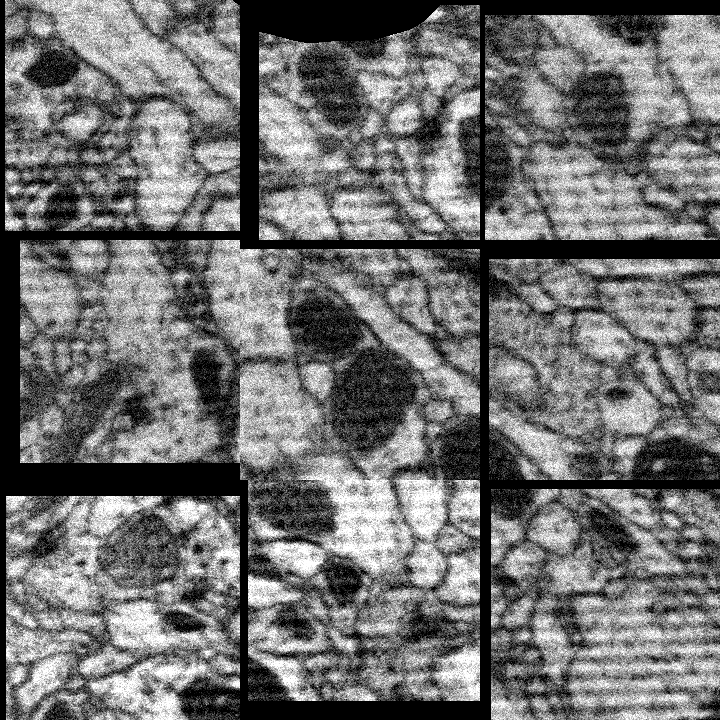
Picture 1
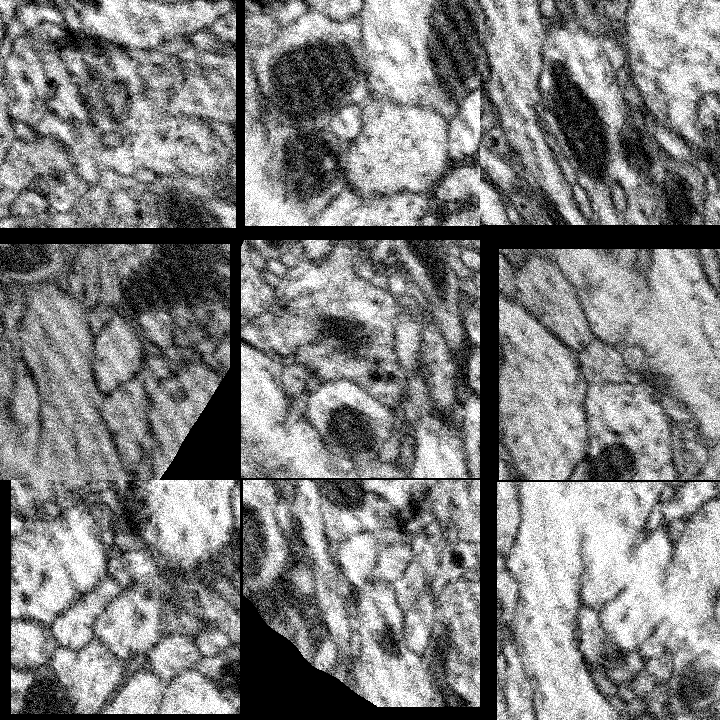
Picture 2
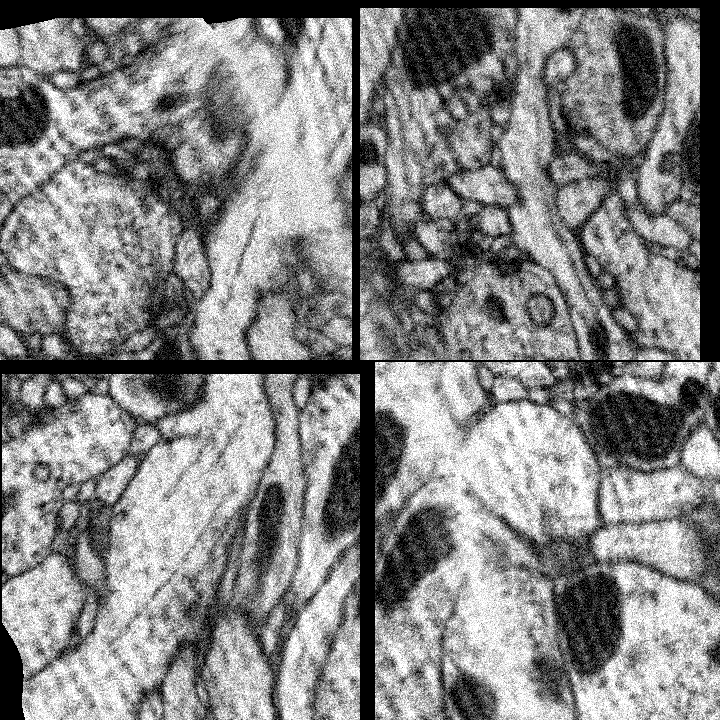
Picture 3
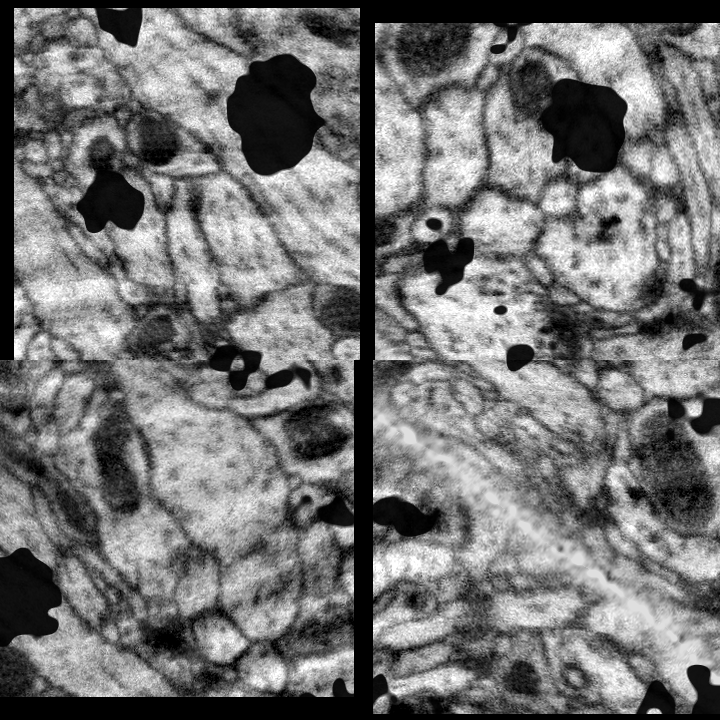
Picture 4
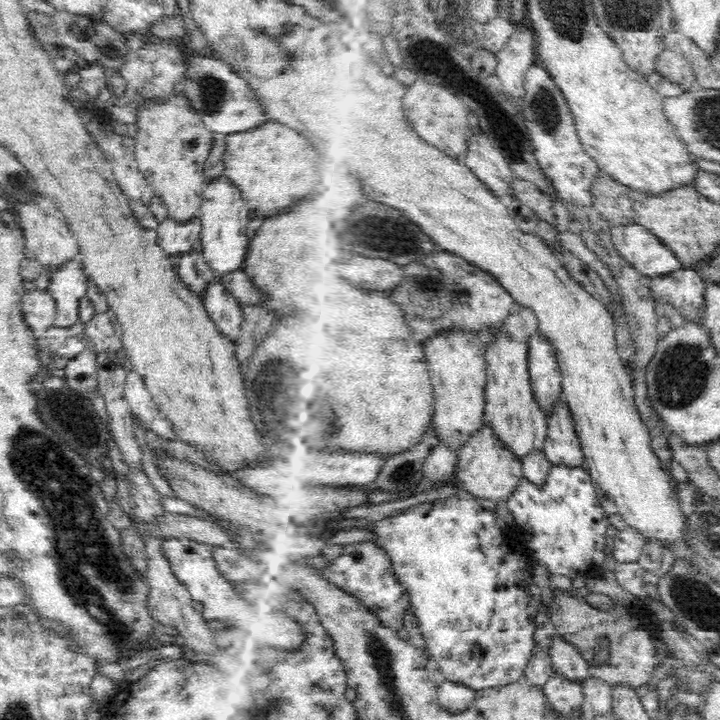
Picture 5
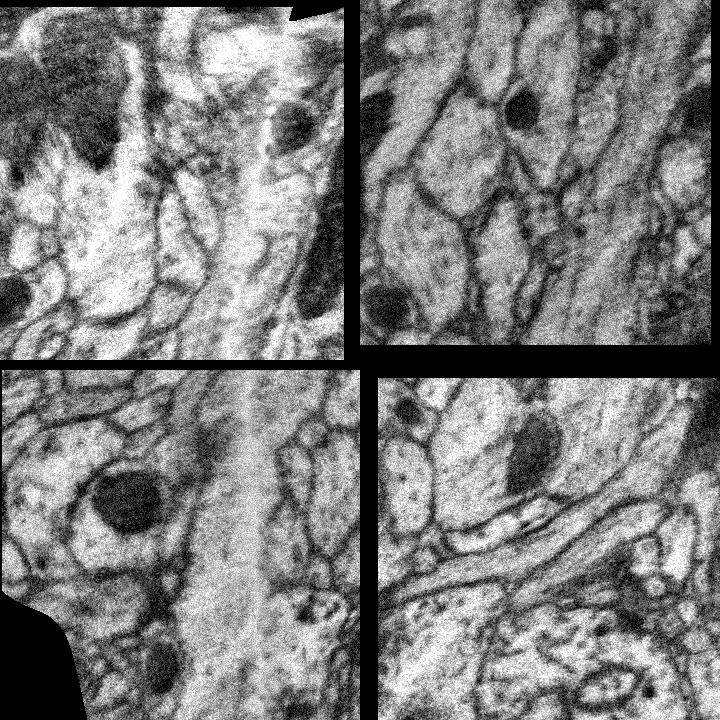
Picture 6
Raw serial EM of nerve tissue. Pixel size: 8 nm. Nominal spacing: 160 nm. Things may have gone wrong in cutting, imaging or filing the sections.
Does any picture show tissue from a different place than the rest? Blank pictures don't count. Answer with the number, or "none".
3

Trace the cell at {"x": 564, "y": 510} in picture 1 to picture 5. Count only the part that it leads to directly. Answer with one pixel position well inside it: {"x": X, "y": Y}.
{"x": 561, "y": 444}

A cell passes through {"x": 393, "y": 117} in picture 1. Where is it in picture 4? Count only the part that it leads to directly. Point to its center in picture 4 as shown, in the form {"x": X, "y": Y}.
{"x": 44, "y": 394}

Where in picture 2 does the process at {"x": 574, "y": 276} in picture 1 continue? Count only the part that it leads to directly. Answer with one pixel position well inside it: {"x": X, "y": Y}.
{"x": 602, "y": 363}

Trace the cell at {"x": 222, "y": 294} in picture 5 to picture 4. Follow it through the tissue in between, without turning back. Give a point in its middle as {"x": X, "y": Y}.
{"x": 621, "y": 391}

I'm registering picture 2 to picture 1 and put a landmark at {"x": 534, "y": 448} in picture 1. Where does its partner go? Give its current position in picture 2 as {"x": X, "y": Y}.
{"x": 461, "y": 447}

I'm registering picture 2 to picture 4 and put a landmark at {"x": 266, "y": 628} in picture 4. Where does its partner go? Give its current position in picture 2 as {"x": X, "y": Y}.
{"x": 561, "y": 300}

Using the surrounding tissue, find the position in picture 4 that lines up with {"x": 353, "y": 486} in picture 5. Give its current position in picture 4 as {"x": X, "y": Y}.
{"x": 717, "y": 557}

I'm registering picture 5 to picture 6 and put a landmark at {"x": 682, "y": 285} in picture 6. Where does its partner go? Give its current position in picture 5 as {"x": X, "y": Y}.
{"x": 79, "y": 347}

